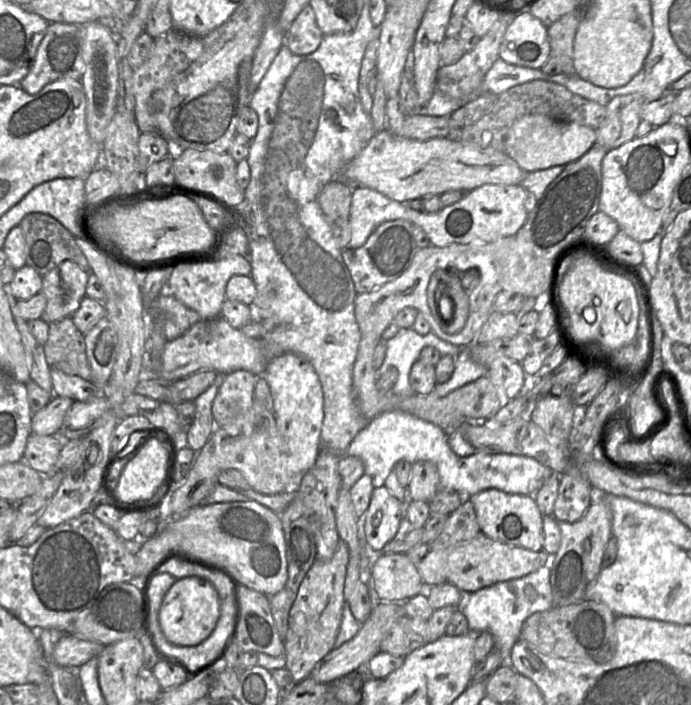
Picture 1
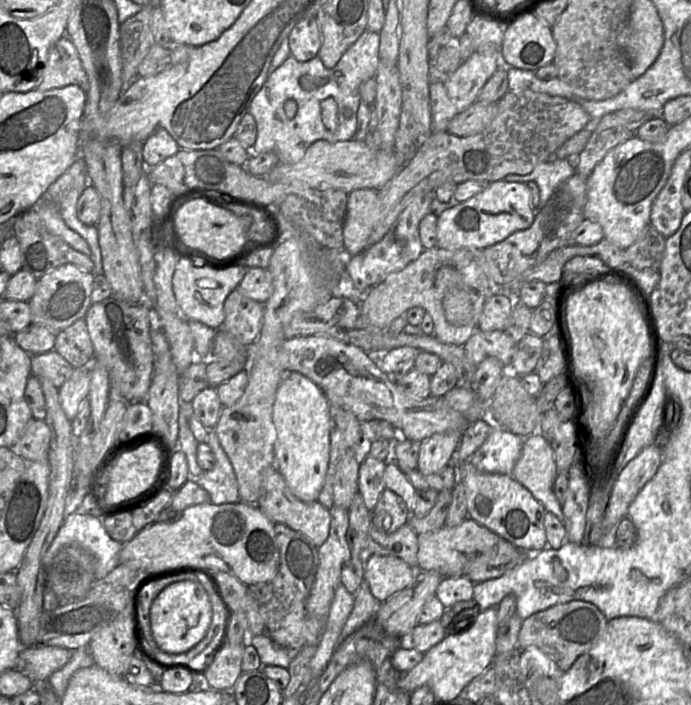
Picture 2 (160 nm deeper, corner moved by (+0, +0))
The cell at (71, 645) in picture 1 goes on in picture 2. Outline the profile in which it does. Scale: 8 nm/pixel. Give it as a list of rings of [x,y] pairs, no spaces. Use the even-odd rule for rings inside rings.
[[[60,646],[22,647],[18,667],[34,683],[47,683],[47,679],[70,659],[71,651]]]

